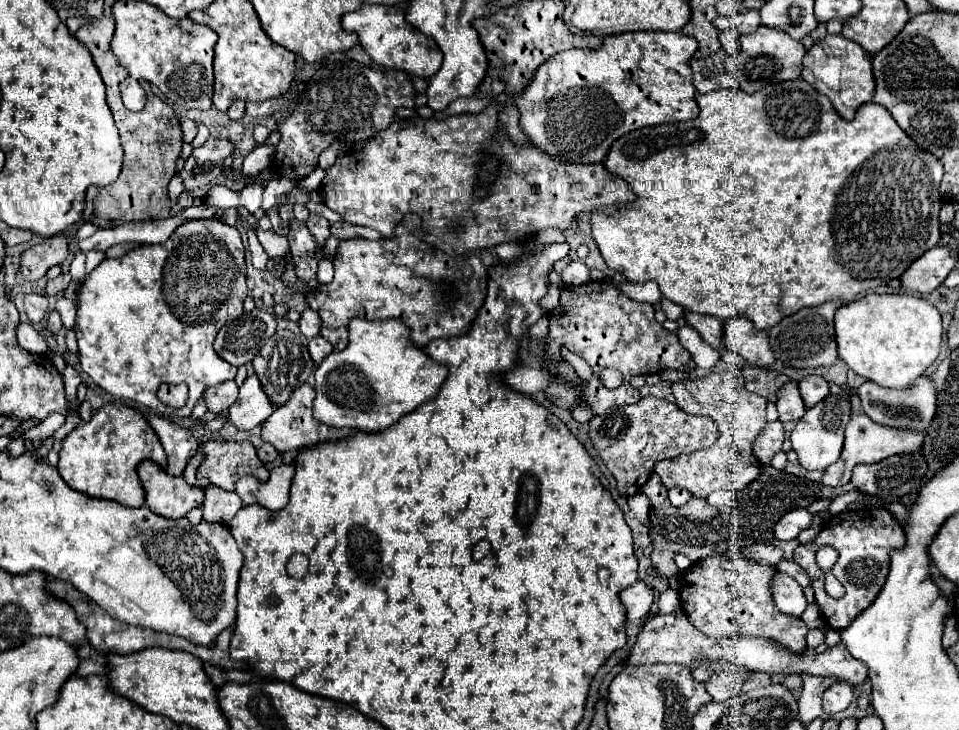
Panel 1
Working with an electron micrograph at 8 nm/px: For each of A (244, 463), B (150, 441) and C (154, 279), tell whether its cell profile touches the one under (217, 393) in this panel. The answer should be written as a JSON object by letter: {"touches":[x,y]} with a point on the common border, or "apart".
{"A":"apart","B":"apart","C":{"touches":[215,384]}}

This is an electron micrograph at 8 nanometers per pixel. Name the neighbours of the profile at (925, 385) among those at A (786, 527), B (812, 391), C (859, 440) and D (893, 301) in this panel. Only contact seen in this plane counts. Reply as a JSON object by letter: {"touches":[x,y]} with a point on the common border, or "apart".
{"A":"apart","B":"apart","C":{"touches":[890,427]},"D":{"touches":[892,387]}}

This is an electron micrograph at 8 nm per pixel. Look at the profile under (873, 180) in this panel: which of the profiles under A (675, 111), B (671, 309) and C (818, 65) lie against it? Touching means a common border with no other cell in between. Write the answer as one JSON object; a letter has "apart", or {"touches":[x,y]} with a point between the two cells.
{"A":{"touches":[654,125]},"B":{"touches":[674,302]},"C":{"touches":[831,102]}}

